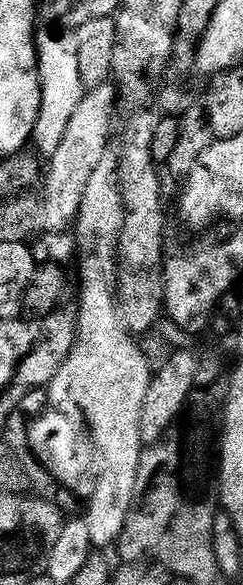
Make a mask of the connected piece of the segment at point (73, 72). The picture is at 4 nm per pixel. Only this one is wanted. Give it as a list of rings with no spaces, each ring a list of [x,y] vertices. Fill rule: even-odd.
[[[54,27],[37,34],[36,56],[38,58],[38,78],[42,84],[42,102],[38,112],[38,121],[32,134],[33,144],[38,144],[37,152],[49,155],[60,147],[60,139],[64,139],[64,131],[68,131],[68,119],[72,119],[72,111],[80,103],[83,95],[80,79],[80,55],[78,54],[78,38],[73,32],[59,31]]]

